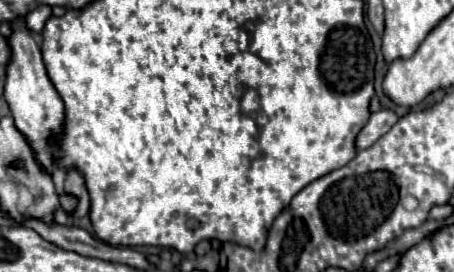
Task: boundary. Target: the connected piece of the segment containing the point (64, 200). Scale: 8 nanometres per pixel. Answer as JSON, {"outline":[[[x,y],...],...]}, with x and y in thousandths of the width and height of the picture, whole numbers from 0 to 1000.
{"outline":[[[130,710],[130,746],[152,790],[161,790],[165,768],[170,768],[170,724],[156,717],[156,710]]]}

